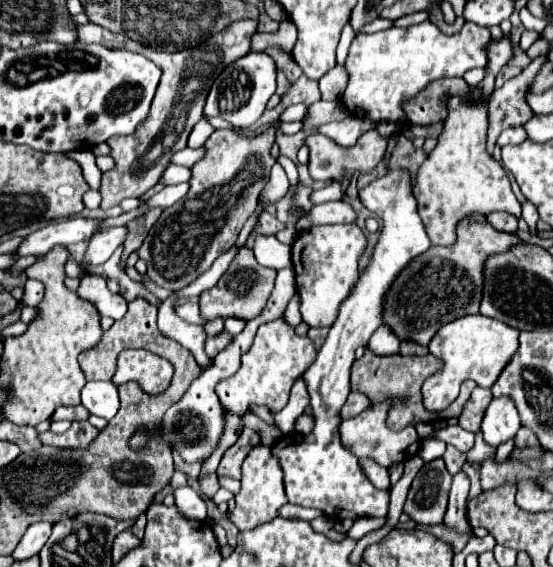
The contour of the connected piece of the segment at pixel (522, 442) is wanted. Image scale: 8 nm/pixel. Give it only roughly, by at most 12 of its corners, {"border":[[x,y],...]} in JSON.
{"border":[[527,427],[515,437],[515,447],[535,447],[535,433]]}

